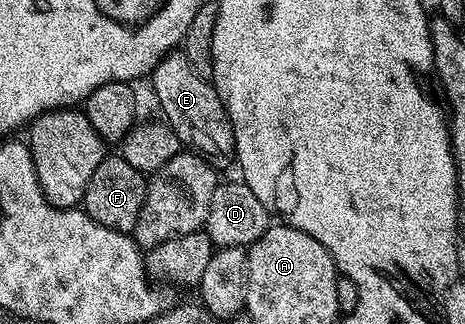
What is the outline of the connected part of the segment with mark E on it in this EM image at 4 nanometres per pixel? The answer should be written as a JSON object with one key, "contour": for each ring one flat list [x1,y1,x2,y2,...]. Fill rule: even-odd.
{"contour":[[177,49,165,54,153,74,149,75,148,82,154,85,154,98,158,101,159,108,162,109,161,117,174,130,183,147,189,148,216,168,223,168,222,166,228,165,229,162,231,165,235,161,234,129,230,123,228,112,224,108,220,96,214,91,213,81,205,82,197,75,192,64,189,63,186,53]]}

